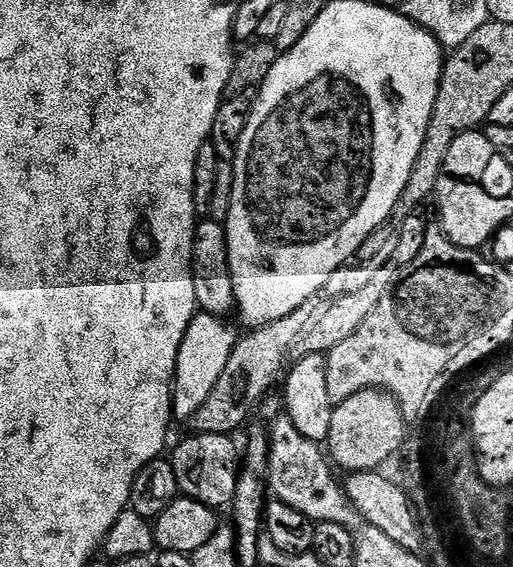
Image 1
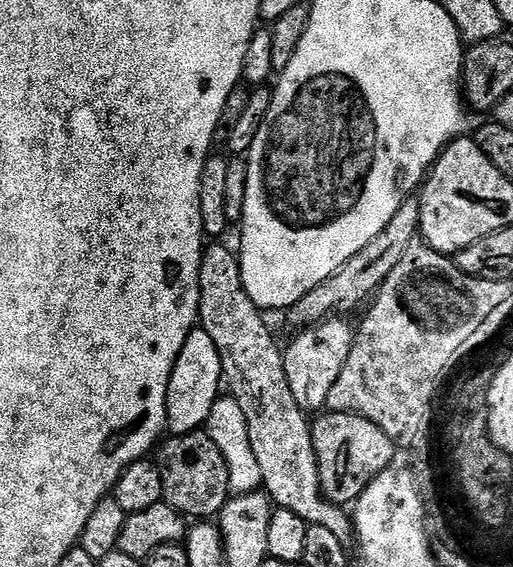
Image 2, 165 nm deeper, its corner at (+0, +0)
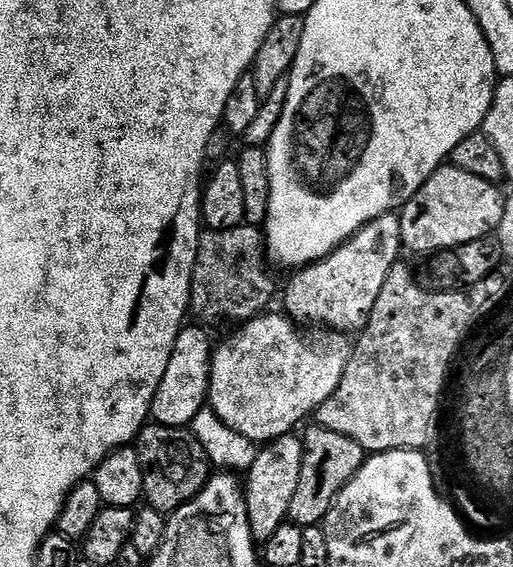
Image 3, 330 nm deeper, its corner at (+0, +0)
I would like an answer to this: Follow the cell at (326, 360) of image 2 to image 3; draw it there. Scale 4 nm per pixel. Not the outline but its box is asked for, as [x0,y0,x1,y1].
[282,215,403,334]

